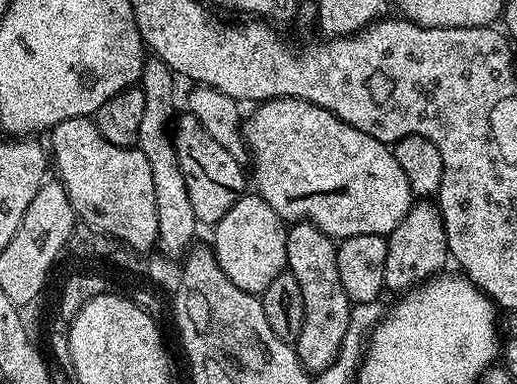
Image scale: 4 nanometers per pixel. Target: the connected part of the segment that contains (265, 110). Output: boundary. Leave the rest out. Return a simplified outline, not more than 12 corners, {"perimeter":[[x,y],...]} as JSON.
{"perimeter":[[291,96],[244,120],[252,184],[335,242],[416,197],[391,145]]}

